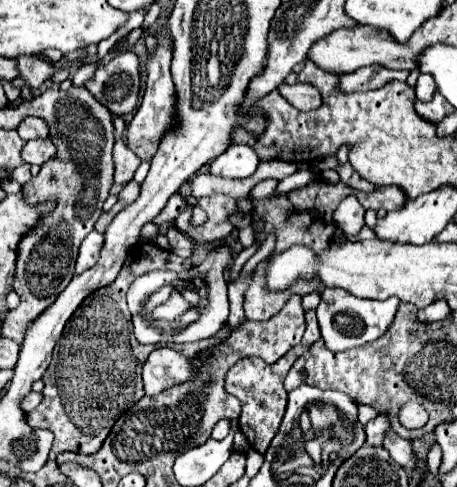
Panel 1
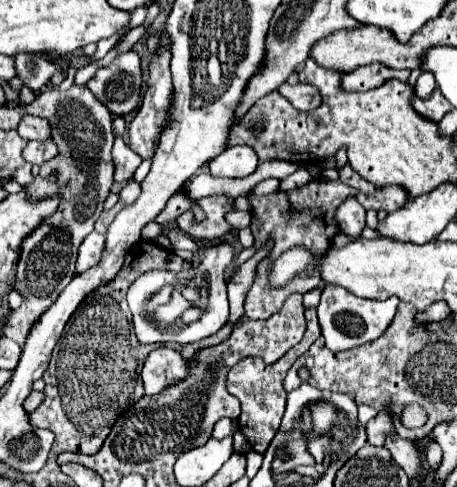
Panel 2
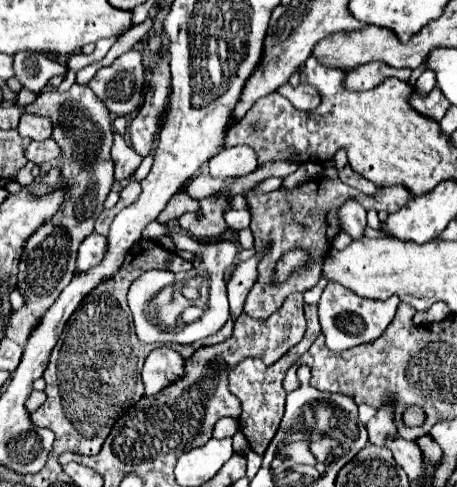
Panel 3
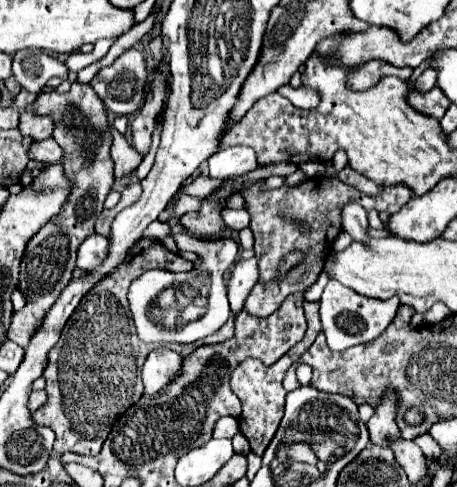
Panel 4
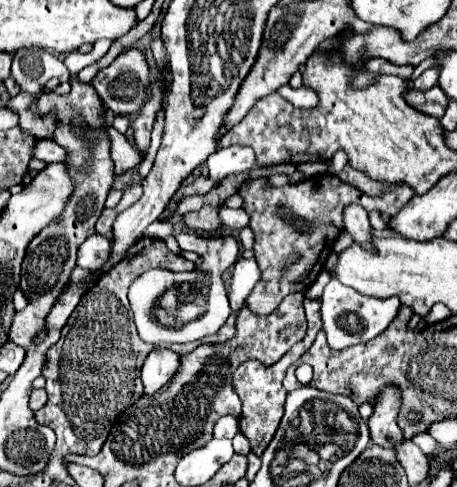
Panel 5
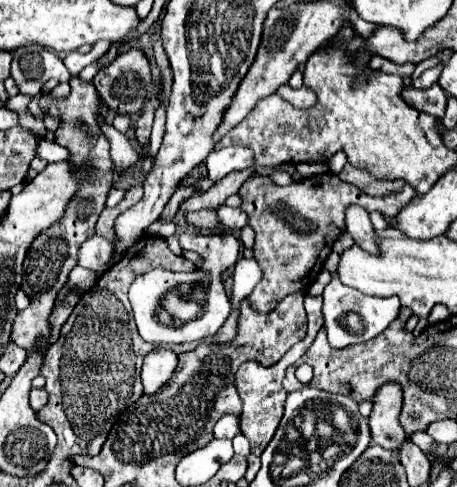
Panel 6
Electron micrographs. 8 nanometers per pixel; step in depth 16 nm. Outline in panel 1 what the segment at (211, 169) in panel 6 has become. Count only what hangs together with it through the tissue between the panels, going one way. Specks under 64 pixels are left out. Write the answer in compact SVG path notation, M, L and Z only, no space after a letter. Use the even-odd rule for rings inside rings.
M236 144L210 162L210 174L222 178L246 178L258 168L258 156L250 146Z

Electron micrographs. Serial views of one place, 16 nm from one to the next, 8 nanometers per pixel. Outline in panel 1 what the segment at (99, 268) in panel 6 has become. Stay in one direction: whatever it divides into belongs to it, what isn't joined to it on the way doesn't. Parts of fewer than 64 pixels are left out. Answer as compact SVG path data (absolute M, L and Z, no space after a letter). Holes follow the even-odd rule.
M96 230L90 232L78 252L78 260L76 260L76 274L92 268L92 264L96 264L96 260L100 258L100 246L104 246L104 236L98 234Z

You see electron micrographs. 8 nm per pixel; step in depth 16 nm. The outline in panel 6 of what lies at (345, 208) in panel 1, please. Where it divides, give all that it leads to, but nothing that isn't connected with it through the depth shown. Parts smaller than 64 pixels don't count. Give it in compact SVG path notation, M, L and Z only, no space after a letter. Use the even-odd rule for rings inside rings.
M348 208L346 224L348 224L346 230L362 250L370 254L378 254L378 244L376 244L378 236L376 236L376 228L370 222L368 212L364 212L362 208Z

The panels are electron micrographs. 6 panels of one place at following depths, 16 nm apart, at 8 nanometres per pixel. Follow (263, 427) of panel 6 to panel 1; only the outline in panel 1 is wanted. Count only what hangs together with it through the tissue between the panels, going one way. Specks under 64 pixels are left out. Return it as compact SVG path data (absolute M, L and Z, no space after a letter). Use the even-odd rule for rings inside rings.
M306 310L306 332L300 344L296 344L296 348L292 348L290 352L286 352L286 356L282 356L276 364L264 364L264 360L260 358L244 358L238 364L234 364L230 368L230 372L226 374L226 390L232 392L232 396L236 396L242 402L242 414L240 414L240 432L248 438L250 446L264 454L268 444L272 442L272 438L278 432L280 420L284 416L286 410L286 396L288 392L284 390L282 382L288 374L288 370L292 368L292 364L298 360L298 356L302 356L320 336L320 328L318 328L318 320L316 320L316 310Z

